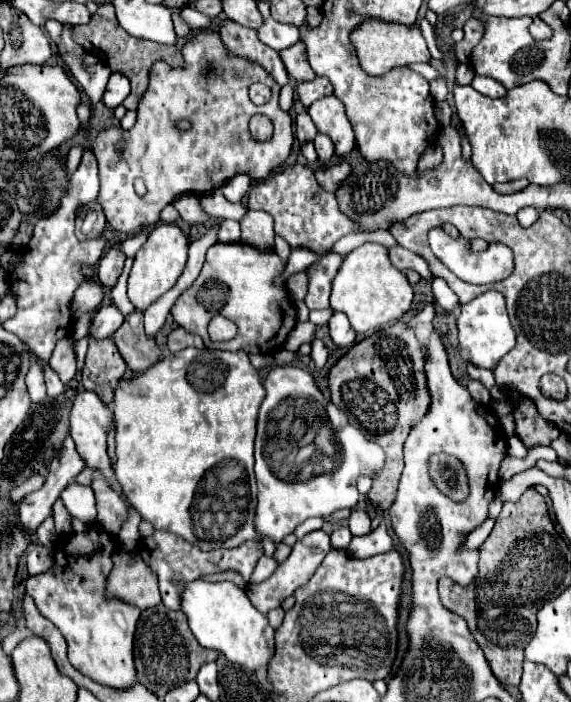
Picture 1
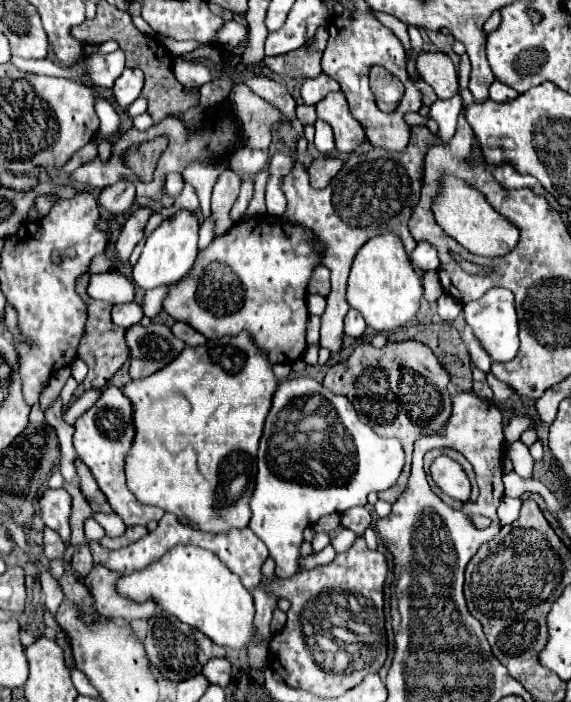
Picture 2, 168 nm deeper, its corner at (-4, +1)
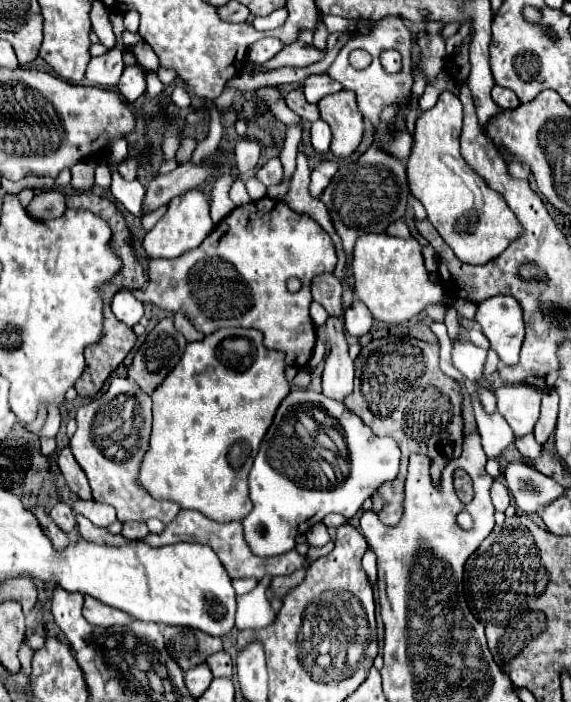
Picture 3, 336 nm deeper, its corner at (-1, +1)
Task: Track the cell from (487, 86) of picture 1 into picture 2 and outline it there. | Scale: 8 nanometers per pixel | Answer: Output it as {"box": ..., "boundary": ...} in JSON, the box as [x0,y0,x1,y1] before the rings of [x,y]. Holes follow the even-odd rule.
{"box":[490,80,518,102],"boundary":[[[498,80],[492,82],[492,86],[490,86],[490,98],[494,102],[508,102],[508,100],[514,100],[516,96],[518,96],[518,92],[514,88],[510,88]]]}

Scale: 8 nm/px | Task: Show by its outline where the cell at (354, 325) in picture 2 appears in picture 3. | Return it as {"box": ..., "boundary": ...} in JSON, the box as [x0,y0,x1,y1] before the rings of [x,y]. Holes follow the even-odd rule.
{"box":[345,298,371,338],"boundary":[[[357,298],[353,300],[353,304],[349,306],[349,310],[345,312],[345,330],[355,336],[361,338],[363,334],[367,334],[371,330],[371,314],[369,310],[363,306],[363,302],[359,302]]]}

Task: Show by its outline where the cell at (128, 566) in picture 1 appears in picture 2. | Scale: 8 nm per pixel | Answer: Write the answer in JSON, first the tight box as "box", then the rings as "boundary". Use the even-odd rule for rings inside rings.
{"box":[84,566,158,622],"boundary":[[[94,566],[92,572],[84,578],[90,594],[96,600],[98,614],[108,620],[122,618],[126,622],[134,622],[138,618],[152,618],[154,612],[158,610],[156,604],[152,600],[144,604],[136,604],[136,602],[130,602],[128,598],[122,598],[114,590],[114,582],[118,576],[120,576],[118,572],[112,572],[104,566]]]}

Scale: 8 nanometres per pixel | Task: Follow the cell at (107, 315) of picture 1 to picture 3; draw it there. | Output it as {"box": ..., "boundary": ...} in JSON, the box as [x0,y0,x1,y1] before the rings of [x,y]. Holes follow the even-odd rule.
{"box":[111,292,143,326],"boundary":[[[117,292],[111,300],[111,310],[115,318],[127,326],[135,326],[143,318],[143,304],[129,292]]]}

